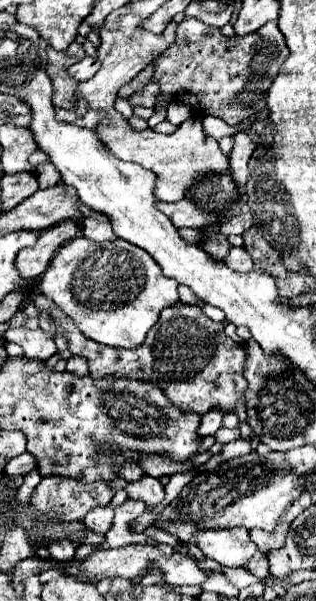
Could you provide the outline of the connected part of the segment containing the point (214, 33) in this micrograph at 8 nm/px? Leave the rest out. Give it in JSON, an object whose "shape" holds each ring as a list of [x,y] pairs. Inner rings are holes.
{"shape":[[[185,17],[177,27],[177,39],[155,61],[155,77],[161,93],[159,101],[181,101],[199,111],[201,117],[215,115],[227,125],[239,125],[243,119],[257,115],[257,121],[249,127],[259,133],[261,145],[271,141],[271,125],[267,121],[267,89],[279,73],[281,63],[287,59],[289,49],[277,27],[277,21],[265,23],[259,31],[245,37],[223,37],[217,27],[209,27],[199,19]]]}

